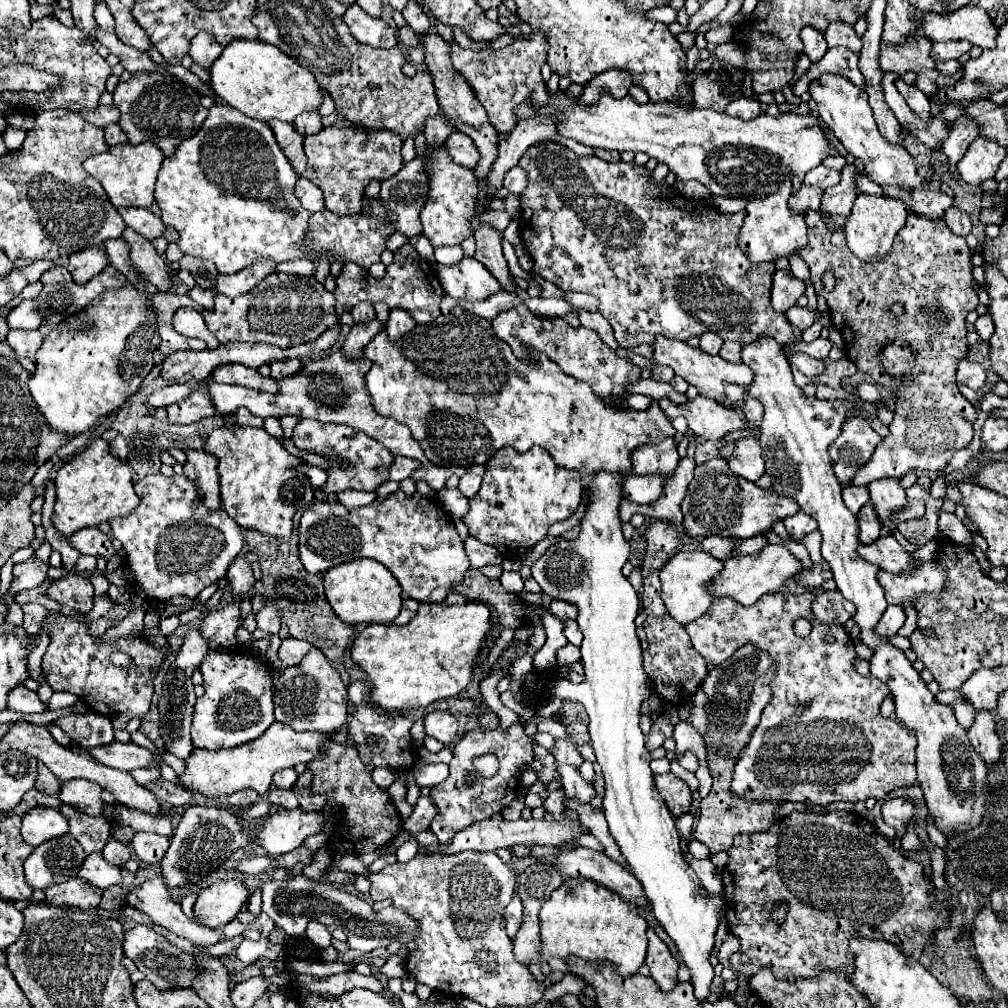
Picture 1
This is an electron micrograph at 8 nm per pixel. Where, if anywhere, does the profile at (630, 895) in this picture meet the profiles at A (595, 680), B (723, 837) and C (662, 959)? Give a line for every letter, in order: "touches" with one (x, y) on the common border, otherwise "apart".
A: touches (640, 885)
B: apart
C: apart

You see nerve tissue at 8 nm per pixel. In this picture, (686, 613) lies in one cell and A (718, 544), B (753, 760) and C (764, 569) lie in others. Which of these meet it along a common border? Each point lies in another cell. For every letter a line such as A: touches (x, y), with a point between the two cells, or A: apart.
A: touches (710, 554)
B: touches (700, 615)
C: touches (712, 579)

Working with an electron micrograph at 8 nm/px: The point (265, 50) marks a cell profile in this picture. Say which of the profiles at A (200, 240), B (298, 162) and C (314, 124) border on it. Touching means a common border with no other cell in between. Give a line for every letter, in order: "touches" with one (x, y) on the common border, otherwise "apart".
A: touches (244, 113)
B: touches (280, 120)
C: touches (303, 112)

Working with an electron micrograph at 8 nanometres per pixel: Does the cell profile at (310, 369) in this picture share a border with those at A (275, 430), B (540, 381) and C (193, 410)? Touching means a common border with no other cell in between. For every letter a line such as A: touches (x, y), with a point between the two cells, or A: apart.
A: touches (273, 416)
B: touches (402, 423)
C: touches (211, 399)

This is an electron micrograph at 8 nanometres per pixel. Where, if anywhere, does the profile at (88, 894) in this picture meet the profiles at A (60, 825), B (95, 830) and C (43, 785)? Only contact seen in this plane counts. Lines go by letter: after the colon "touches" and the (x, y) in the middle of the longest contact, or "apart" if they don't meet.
A: apart
B: apart
C: apart

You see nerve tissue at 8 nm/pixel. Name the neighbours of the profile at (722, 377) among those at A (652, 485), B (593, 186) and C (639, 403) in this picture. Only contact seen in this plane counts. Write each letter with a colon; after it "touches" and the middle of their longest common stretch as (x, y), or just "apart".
A: apart
B: touches (668, 338)
C: apart

